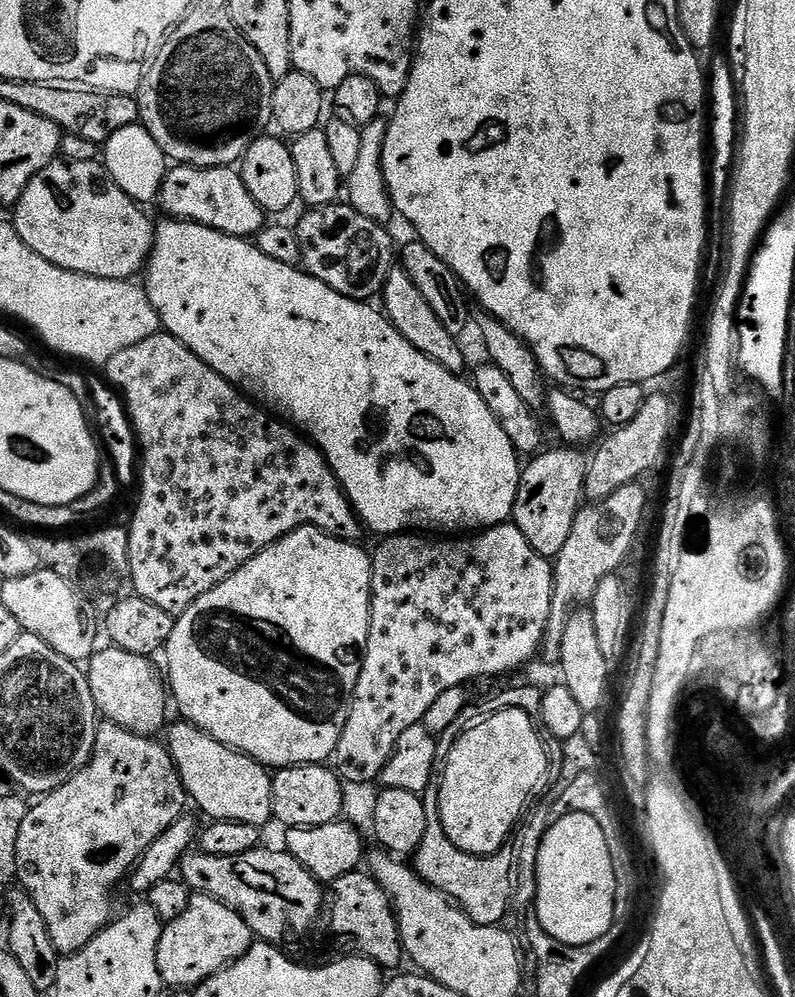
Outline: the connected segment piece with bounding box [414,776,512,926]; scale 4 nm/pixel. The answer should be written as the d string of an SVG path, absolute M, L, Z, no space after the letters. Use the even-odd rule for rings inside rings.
M432 776L428 789L422 794L426 806L426 834L414 853L416 872L426 883L437 888L443 896L455 902L476 924L499 925L510 898L509 871L512 868L511 851L501 850L490 856L464 853L450 842L443 830L439 814L441 778Z

